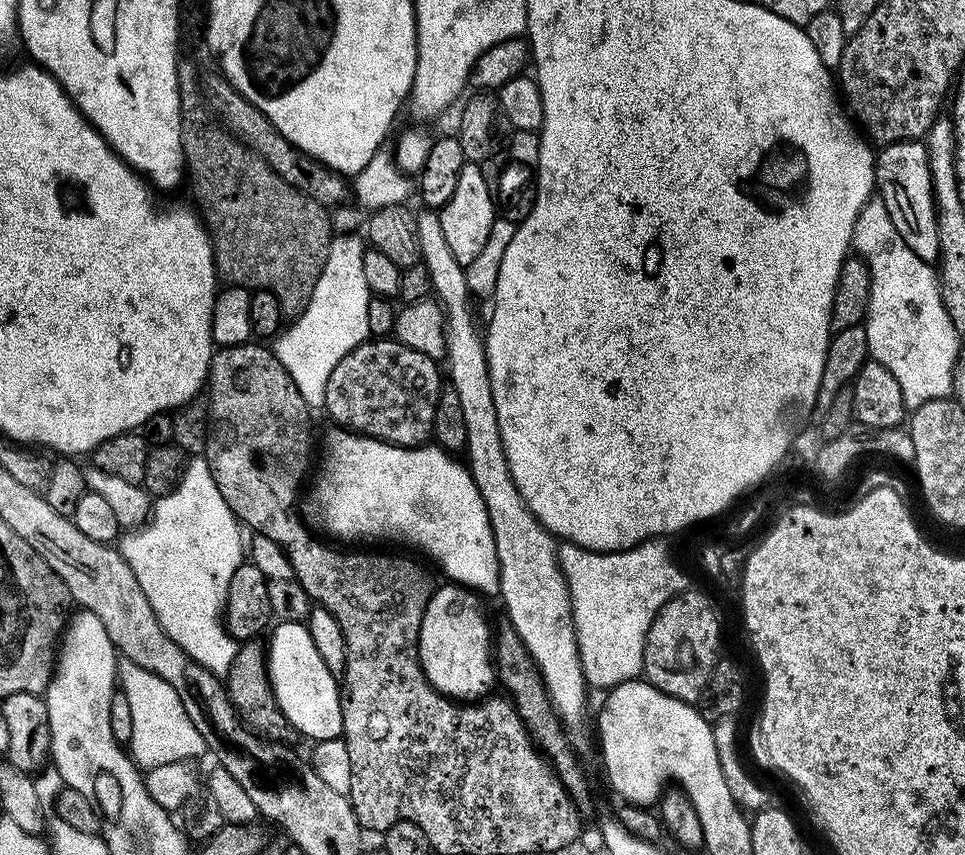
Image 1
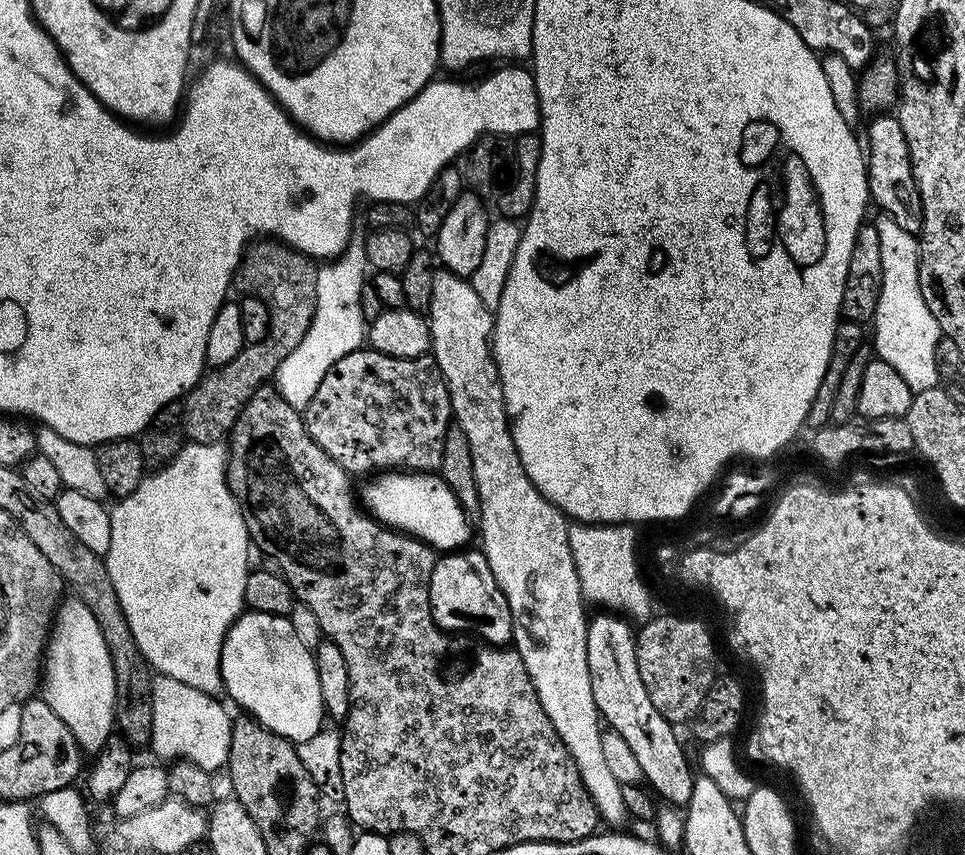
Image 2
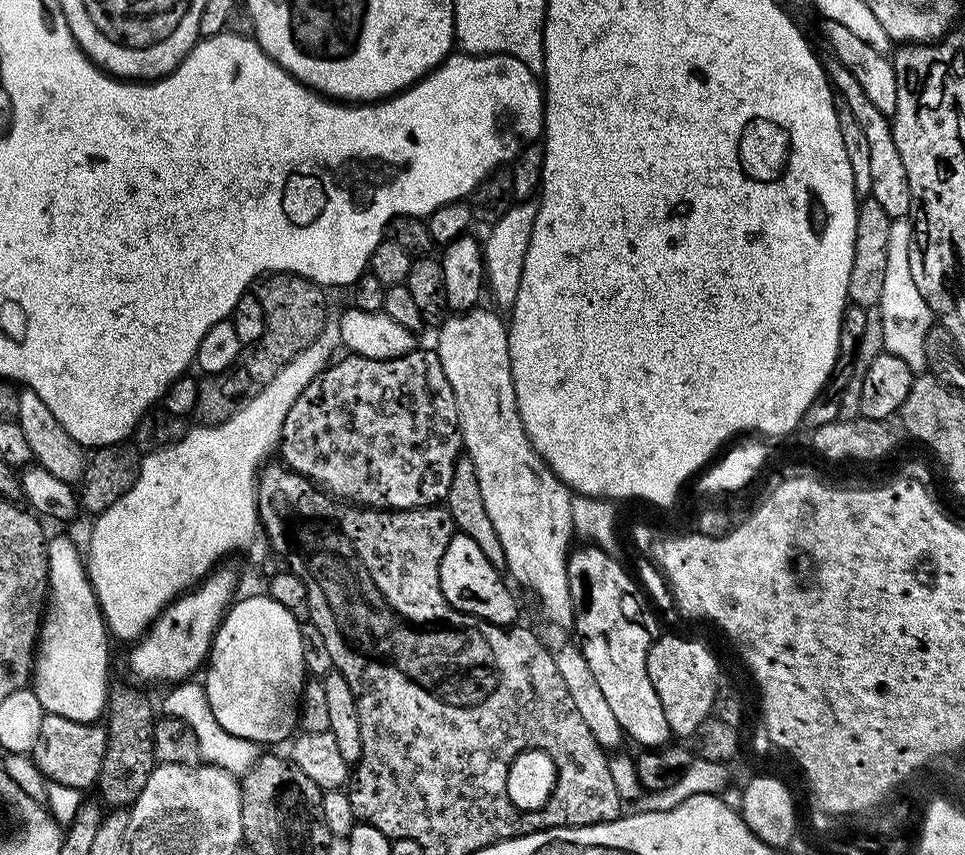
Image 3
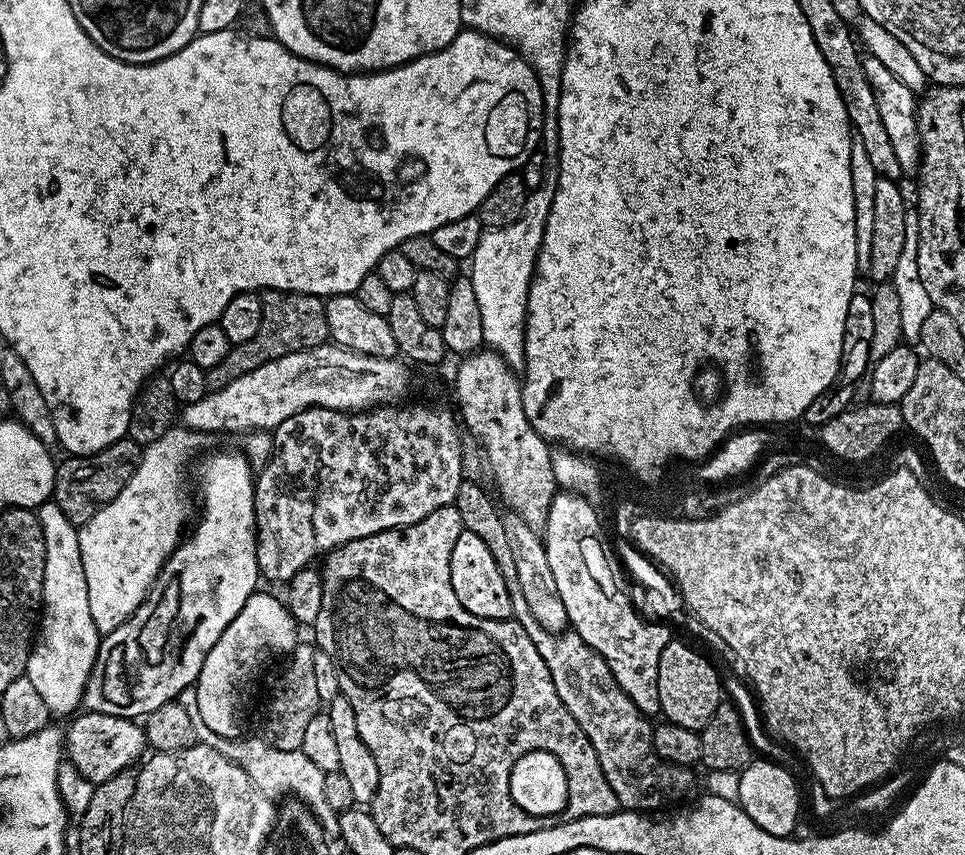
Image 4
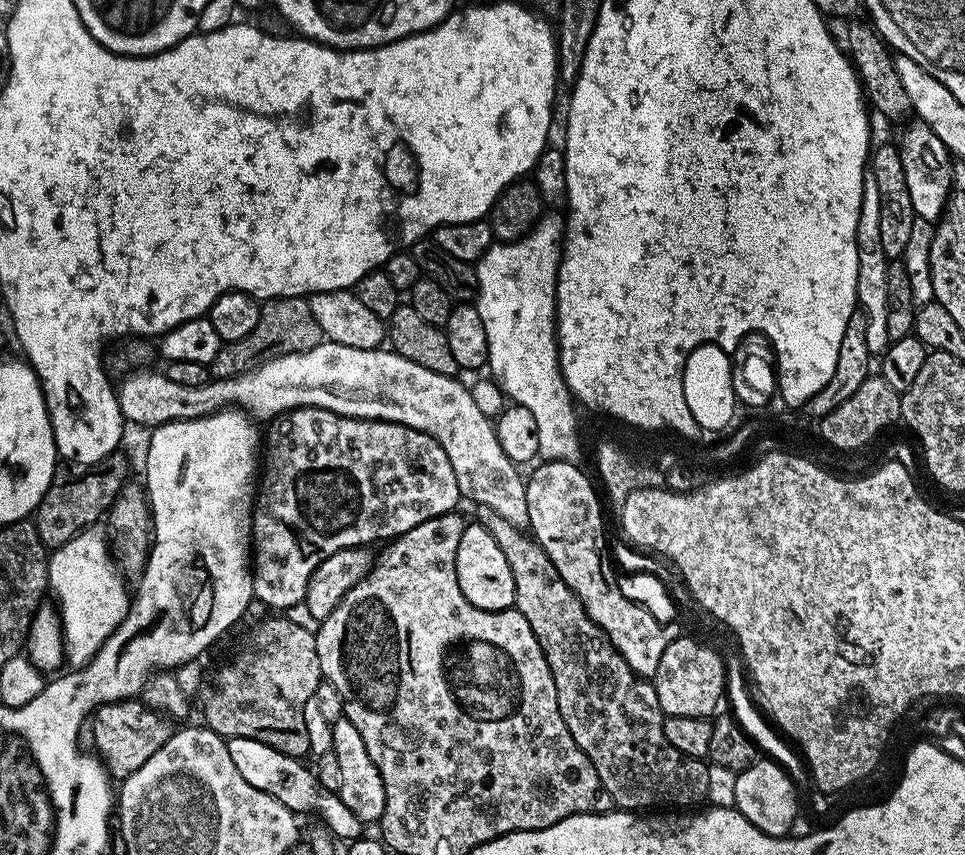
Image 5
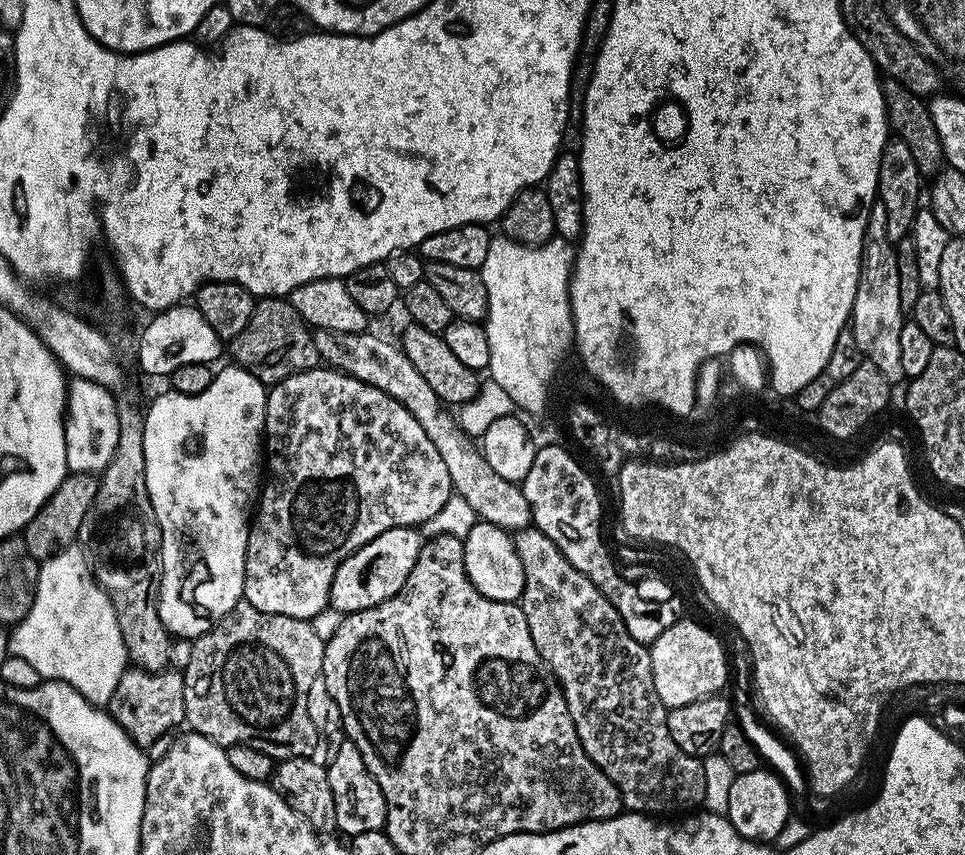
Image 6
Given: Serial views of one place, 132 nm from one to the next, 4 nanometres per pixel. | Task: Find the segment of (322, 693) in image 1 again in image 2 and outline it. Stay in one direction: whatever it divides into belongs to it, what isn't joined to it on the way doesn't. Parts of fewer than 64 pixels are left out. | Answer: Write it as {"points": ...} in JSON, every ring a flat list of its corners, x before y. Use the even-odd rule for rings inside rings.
{"points":[[245,611,232,623,226,634,220,659,220,673,224,679,224,692,241,704,245,713,251,714,262,726,274,734,291,740,293,744,314,738,326,724,322,702,322,686,318,686,318,670,313,649,307,648,295,637,289,617,275,616,265,612]]}

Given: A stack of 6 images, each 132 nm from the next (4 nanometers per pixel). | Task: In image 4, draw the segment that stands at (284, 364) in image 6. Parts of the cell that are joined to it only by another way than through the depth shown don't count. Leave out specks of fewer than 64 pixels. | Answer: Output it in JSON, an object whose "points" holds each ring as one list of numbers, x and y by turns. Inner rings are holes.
{"points":[[265,291,260,296,262,302,262,326,250,342,242,342,228,351,226,358,218,366,207,369,208,387,215,390,226,386,243,372,252,372,268,360,277,360,291,352,301,352,307,348,317,348,329,339,326,326,324,300,318,296,301,292]]}

